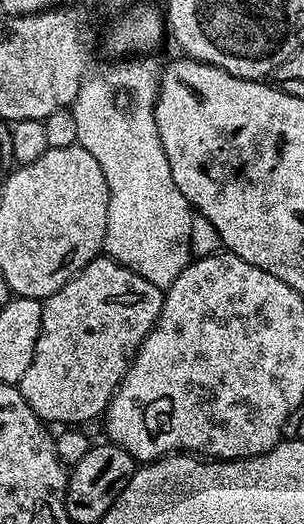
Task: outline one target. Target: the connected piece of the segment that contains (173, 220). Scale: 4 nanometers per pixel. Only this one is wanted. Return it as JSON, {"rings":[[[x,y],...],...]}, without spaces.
{"rings":[[[133,55],[128,59],[117,59],[114,65],[109,65],[106,69],[99,70],[94,77],[93,74],[86,76],[85,80],[81,82],[81,90],[77,92],[77,97],[73,100],[71,108],[75,115],[75,127],[79,127],[77,144],[82,145],[87,151],[91,151],[91,155],[95,155],[99,167],[103,167],[103,179],[107,179],[109,210],[107,211],[104,252],[112,257],[113,260],[118,261],[123,267],[143,275],[143,279],[147,279],[147,283],[155,283],[155,287],[159,287],[164,291],[168,289],[171,283],[175,283],[175,279],[179,279],[179,275],[188,267],[191,258],[194,256],[191,227],[195,210],[189,204],[189,200],[183,195],[183,191],[179,191],[179,187],[175,187],[175,179],[171,175],[171,163],[167,163],[167,155],[163,151],[163,143],[159,139],[159,129],[155,127],[155,103],[157,102],[157,89],[161,86],[163,69],[160,64],[157,66],[147,56],[149,55]]]}

